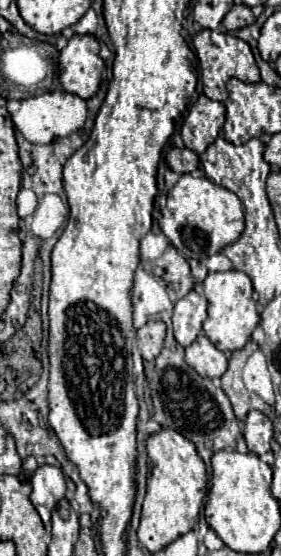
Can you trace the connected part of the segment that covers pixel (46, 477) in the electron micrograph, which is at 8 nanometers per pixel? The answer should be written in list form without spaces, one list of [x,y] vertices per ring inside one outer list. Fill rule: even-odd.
[[[42,464],[34,474],[32,474],[32,494],[30,500],[36,506],[46,530],[50,530],[50,516],[56,504],[64,498],[66,494],[66,478],[64,472],[56,466]]]

